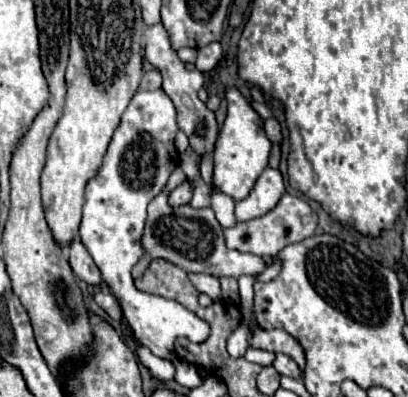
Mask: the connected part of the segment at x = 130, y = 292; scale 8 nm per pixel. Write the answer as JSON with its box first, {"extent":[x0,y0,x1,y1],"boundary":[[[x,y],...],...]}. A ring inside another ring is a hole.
{"extent":[79,91,211,361],"boundary":[[[137,91],[123,113],[119,127],[115,129],[99,173],[87,183],[87,201],[79,227],[81,243],[91,253],[103,281],[117,297],[137,341],[151,349],[153,355],[169,361],[173,341],[177,337],[203,343],[209,337],[211,327],[207,321],[177,301],[137,291],[133,285],[131,269],[141,257],[141,245],[137,239],[141,239],[141,231],[147,219],[147,205],[165,189],[171,171],[177,167],[179,155],[173,145],[177,131],[179,127],[175,121],[175,107],[165,91]]]}

